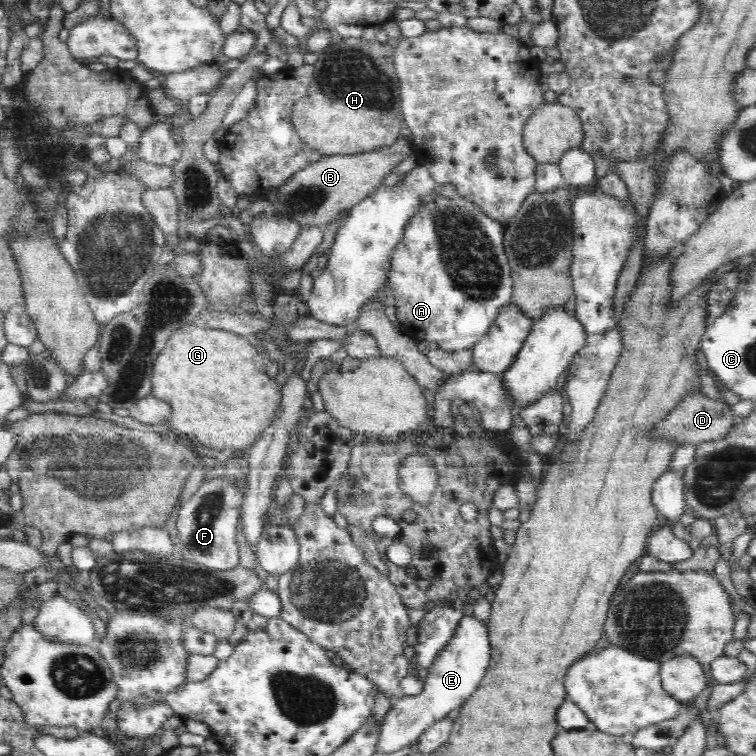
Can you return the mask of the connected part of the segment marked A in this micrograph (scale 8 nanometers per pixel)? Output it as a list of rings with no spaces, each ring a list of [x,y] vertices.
[[[440,195],[433,201],[424,202],[418,207],[415,215],[406,223],[400,242],[397,244],[398,248],[394,250],[387,272],[387,290],[395,298],[395,307],[397,308],[396,316],[400,324],[400,329],[408,336],[415,340],[432,341],[438,344],[438,348],[448,352],[458,352],[461,350],[471,349],[494,324],[501,308],[510,304],[513,293],[514,276],[510,270],[508,257],[506,257],[504,247],[504,232],[506,225],[499,223],[496,219],[491,219],[476,203],[470,201],[466,197],[455,196],[447,198]]]

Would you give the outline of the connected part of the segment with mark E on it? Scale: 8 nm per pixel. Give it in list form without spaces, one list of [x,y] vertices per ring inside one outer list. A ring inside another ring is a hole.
[[[463,616],[454,636],[438,653],[429,670],[423,676],[423,690],[420,694],[402,695],[393,703],[381,722],[377,748],[386,754],[396,752],[415,742],[436,721],[446,718],[452,710],[459,708],[474,694],[484,678],[484,670],[490,664],[490,640],[488,627],[475,616]]]

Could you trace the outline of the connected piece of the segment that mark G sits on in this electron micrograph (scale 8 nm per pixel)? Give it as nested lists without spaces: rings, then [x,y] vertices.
[[[190,323],[173,332],[164,350],[154,360],[150,395],[170,404],[172,412],[166,421],[177,435],[192,434],[203,446],[225,453],[248,450],[254,440],[271,426],[281,406],[281,388],[276,379],[266,373],[264,363],[246,336]]]

